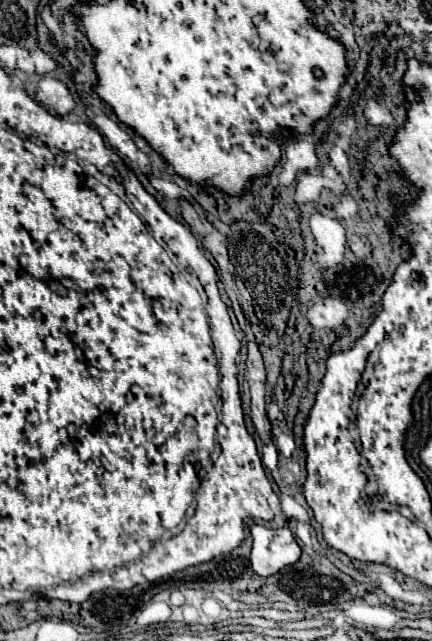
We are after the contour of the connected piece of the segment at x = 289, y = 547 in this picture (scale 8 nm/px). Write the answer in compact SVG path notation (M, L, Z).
M251 524L253 550L251 566L255 574L267 578L277 574L281 568L295 564L301 556L301 548L289 528L265 528L261 524Z

